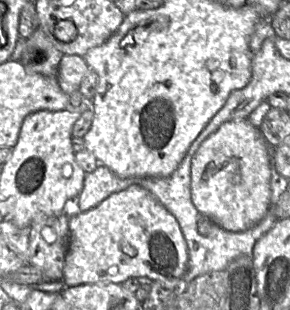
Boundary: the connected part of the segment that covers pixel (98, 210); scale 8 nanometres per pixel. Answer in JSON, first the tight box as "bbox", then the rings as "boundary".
{"bbox":[62,184,188,292],"boundary":[[[133,184],[111,194],[96,207],[69,218],[69,245],[62,281],[72,287],[90,283],[121,284],[131,277],[148,277],[166,289],[184,292],[184,274],[188,261],[187,244],[175,217],[147,189]]]}

